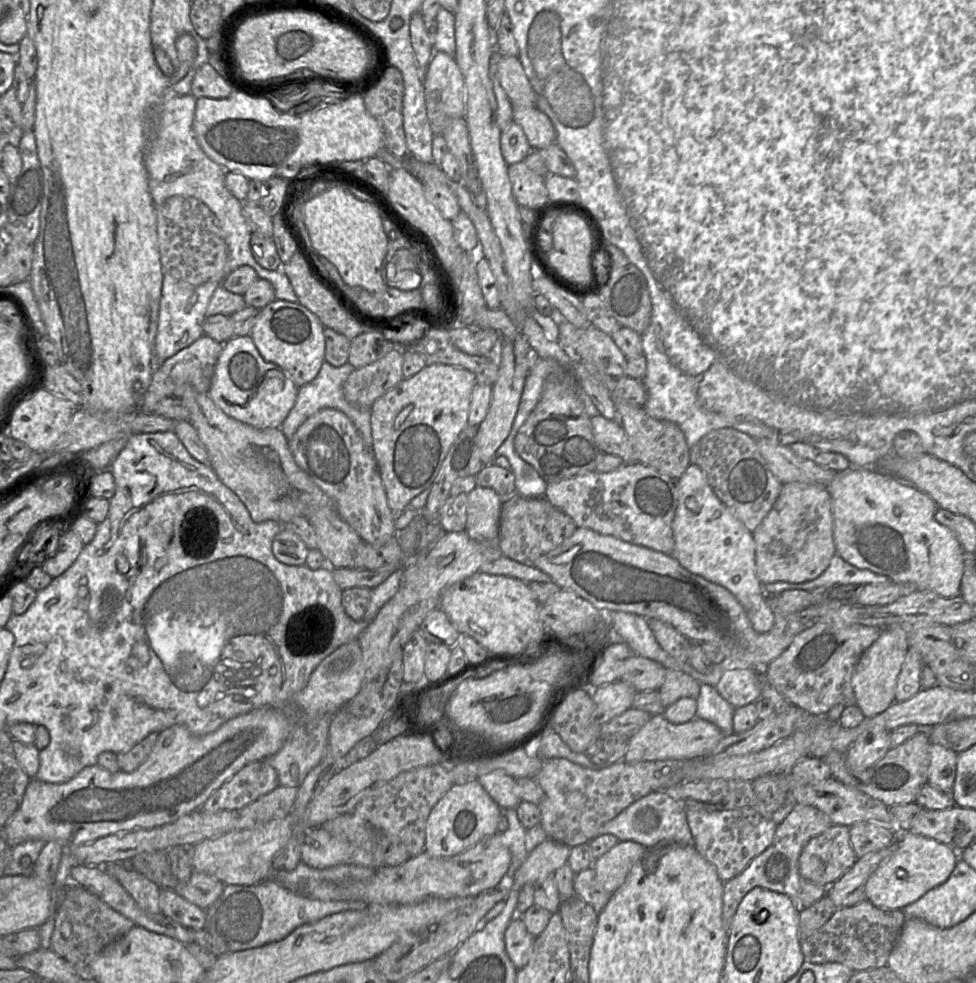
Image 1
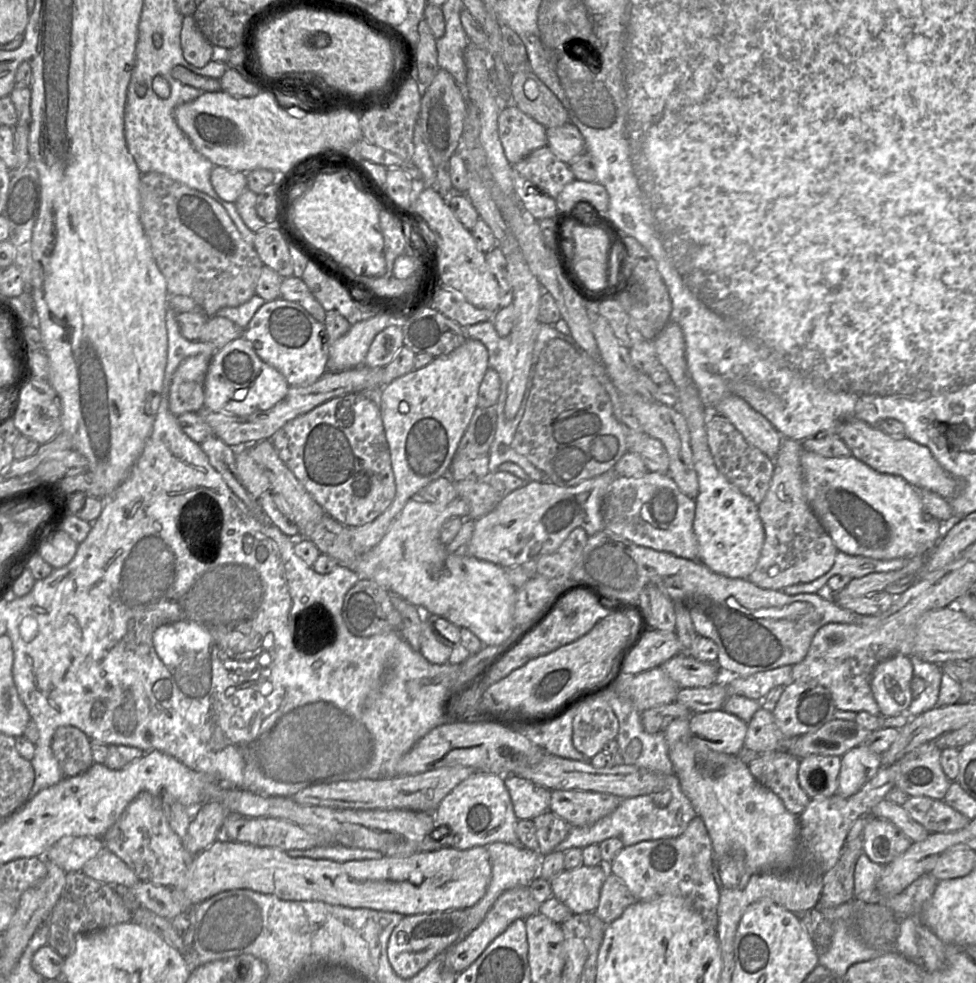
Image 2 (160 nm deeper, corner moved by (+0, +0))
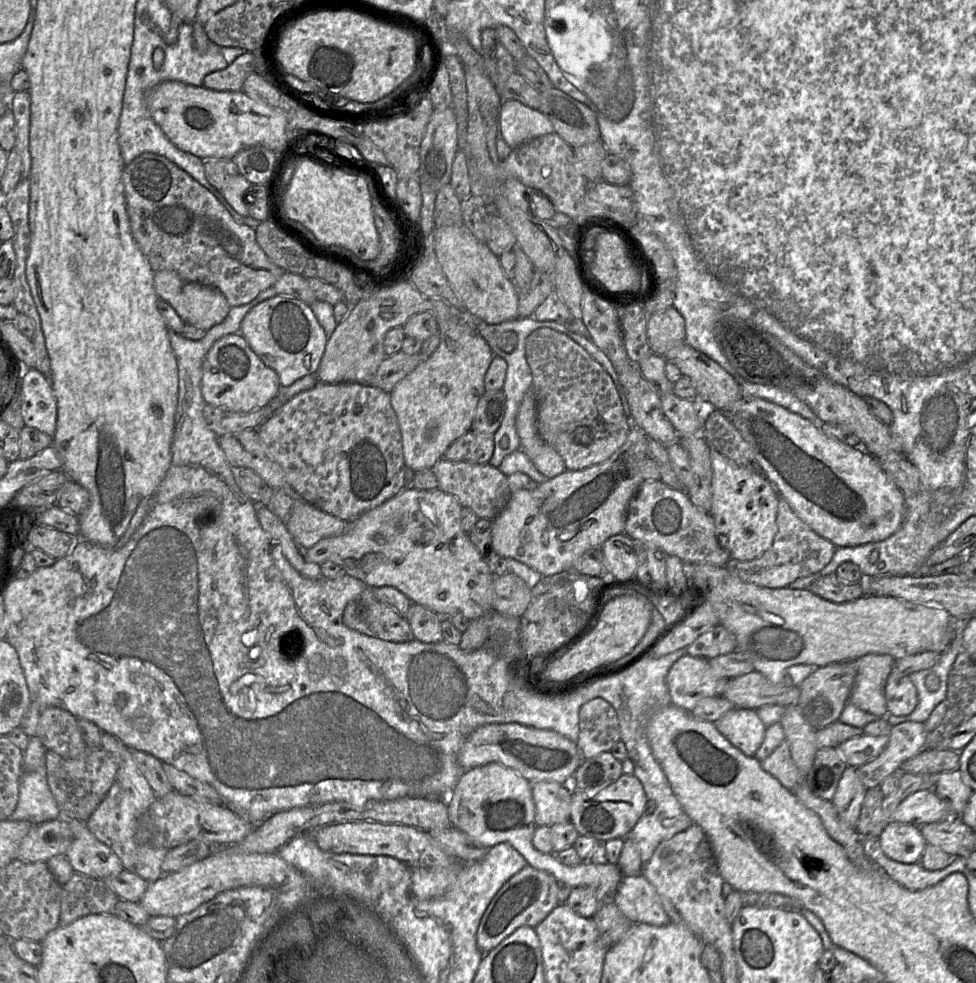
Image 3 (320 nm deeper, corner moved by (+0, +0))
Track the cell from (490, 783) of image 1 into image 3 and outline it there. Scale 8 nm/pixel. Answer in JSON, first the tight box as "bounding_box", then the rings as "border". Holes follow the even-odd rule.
{"bounding_box":[531,782,571,826],"border":[[[555,782],[531,783],[537,826],[552,826],[569,821],[571,793]]]}

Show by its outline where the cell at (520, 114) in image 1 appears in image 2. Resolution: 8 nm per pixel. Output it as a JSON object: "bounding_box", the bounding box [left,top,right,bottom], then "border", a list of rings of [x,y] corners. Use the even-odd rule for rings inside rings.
{"bounding_box":[547,122,586,166],"border":[[[571,122],[547,128],[547,146],[559,160],[569,166],[575,157],[586,152],[584,138]]]}

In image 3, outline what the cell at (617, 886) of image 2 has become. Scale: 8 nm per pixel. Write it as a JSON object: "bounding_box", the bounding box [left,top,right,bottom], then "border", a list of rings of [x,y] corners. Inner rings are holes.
{"bounding_box":[611,875,671,927],"border":[[[642,875],[624,876],[611,900],[632,923],[658,927],[671,923],[655,888]]]}

